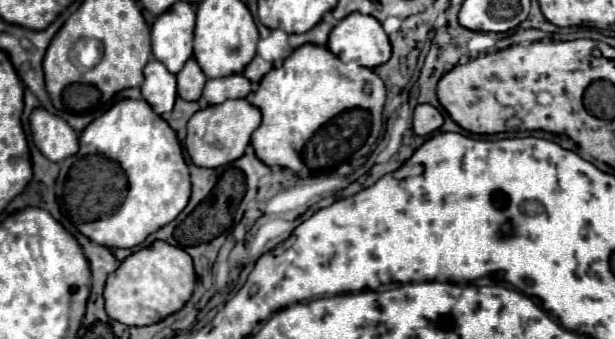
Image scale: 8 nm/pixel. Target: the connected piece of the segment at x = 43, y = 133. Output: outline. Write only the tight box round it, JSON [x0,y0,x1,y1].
[29,107,79,163]

